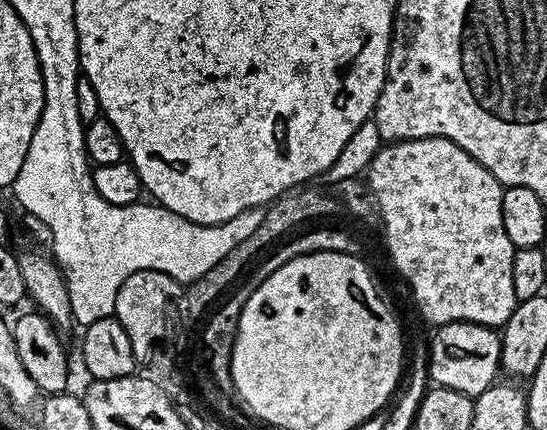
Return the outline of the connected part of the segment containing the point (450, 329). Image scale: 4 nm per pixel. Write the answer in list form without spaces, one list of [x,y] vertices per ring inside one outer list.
[[[457,321],[437,326],[430,341],[430,377],[435,386],[460,391],[476,398],[499,376],[502,361],[502,338],[489,325]]]

